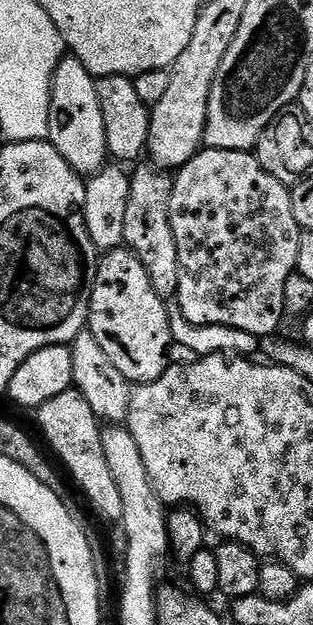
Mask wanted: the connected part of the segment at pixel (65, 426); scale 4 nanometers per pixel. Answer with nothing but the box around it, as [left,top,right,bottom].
[36,390,123,522]

